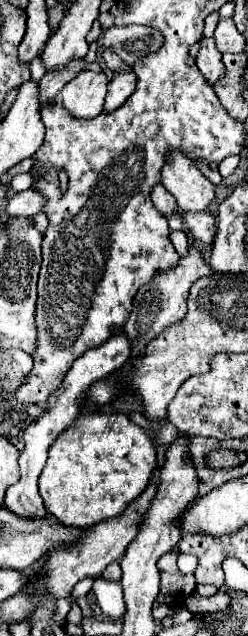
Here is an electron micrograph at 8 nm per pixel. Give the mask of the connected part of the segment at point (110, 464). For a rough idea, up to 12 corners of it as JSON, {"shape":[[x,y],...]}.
{"shape":[[80,413],[40,475],[66,527],[120,515],[156,449],[124,413]]}

